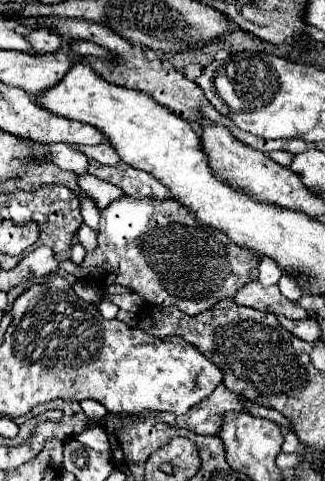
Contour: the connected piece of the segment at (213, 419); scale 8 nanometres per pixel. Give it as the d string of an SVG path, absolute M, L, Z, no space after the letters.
M224 385L216 387L216 391L196 407L192 407L182 417L166 419L174 427L186 427L194 433L216 435L222 429L222 419L226 413L248 413L244 407L244 397L228 391Z

